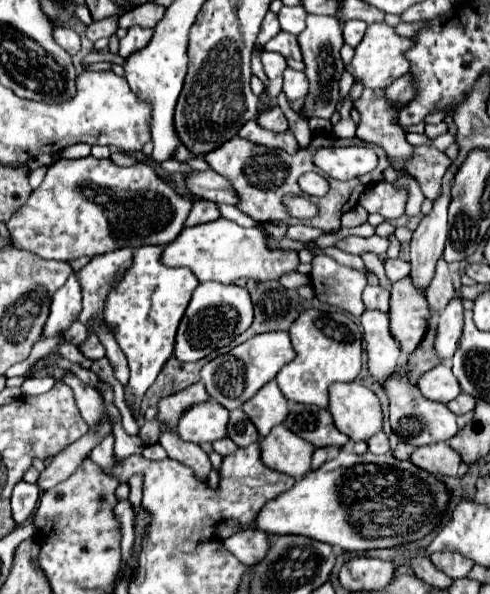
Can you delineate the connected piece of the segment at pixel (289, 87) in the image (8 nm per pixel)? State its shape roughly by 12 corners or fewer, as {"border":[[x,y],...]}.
{"border":[[284,71],[284,93],[292,103],[306,97],[308,83],[302,71]]}

